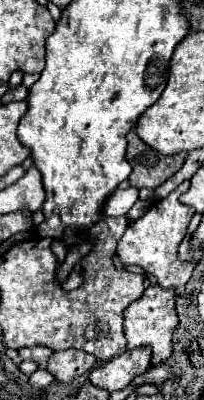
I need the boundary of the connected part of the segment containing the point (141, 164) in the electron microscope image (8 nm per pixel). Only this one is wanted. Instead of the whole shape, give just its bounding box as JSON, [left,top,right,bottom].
[127,130,185,188]

